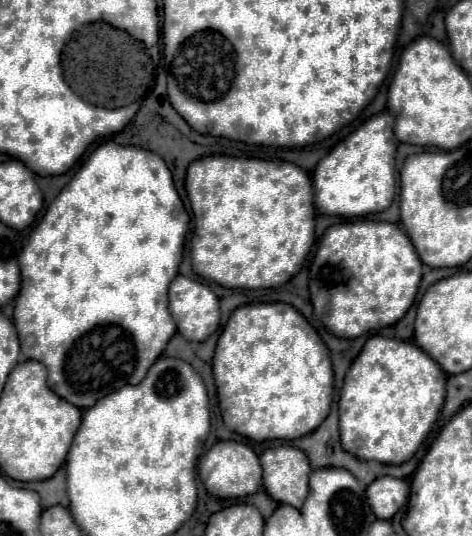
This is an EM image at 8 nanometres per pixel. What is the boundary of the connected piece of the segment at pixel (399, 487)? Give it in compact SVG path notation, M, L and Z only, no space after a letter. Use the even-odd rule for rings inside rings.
M388 475L374 479L366 489L366 497L370 499L370 507L378 519L392 519L392 515L406 505L408 493L410 487L404 479Z

